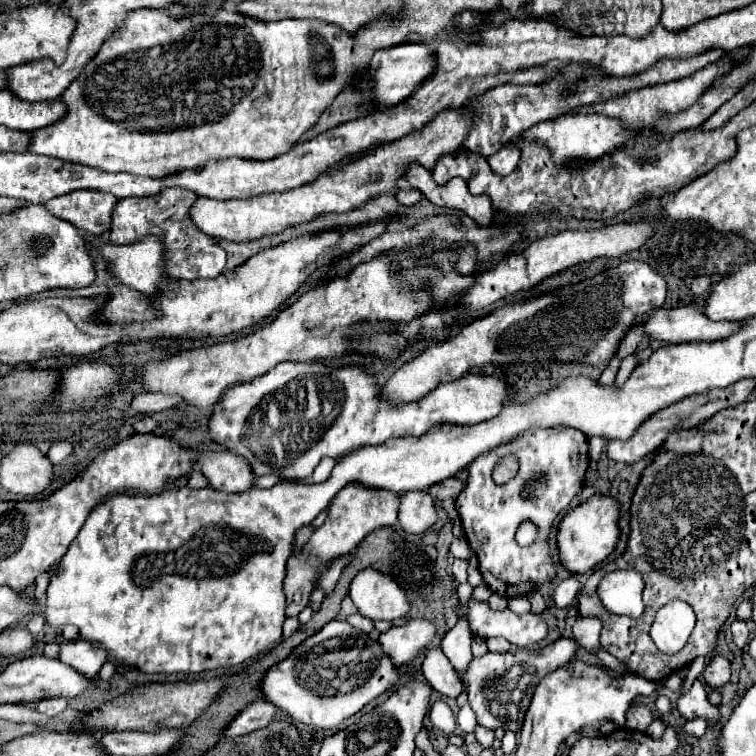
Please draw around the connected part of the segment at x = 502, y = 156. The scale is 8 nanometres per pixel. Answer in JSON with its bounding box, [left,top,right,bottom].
[488,141,520,175]

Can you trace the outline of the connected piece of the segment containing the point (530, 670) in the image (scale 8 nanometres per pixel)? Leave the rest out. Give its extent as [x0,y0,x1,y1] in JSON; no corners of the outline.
[466,637,580,733]

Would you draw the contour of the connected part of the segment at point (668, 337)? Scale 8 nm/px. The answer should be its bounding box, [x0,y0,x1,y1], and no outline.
[644,305,740,343]

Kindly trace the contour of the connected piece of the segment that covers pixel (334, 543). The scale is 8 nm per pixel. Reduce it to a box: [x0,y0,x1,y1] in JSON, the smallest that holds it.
[284,483,398,617]

